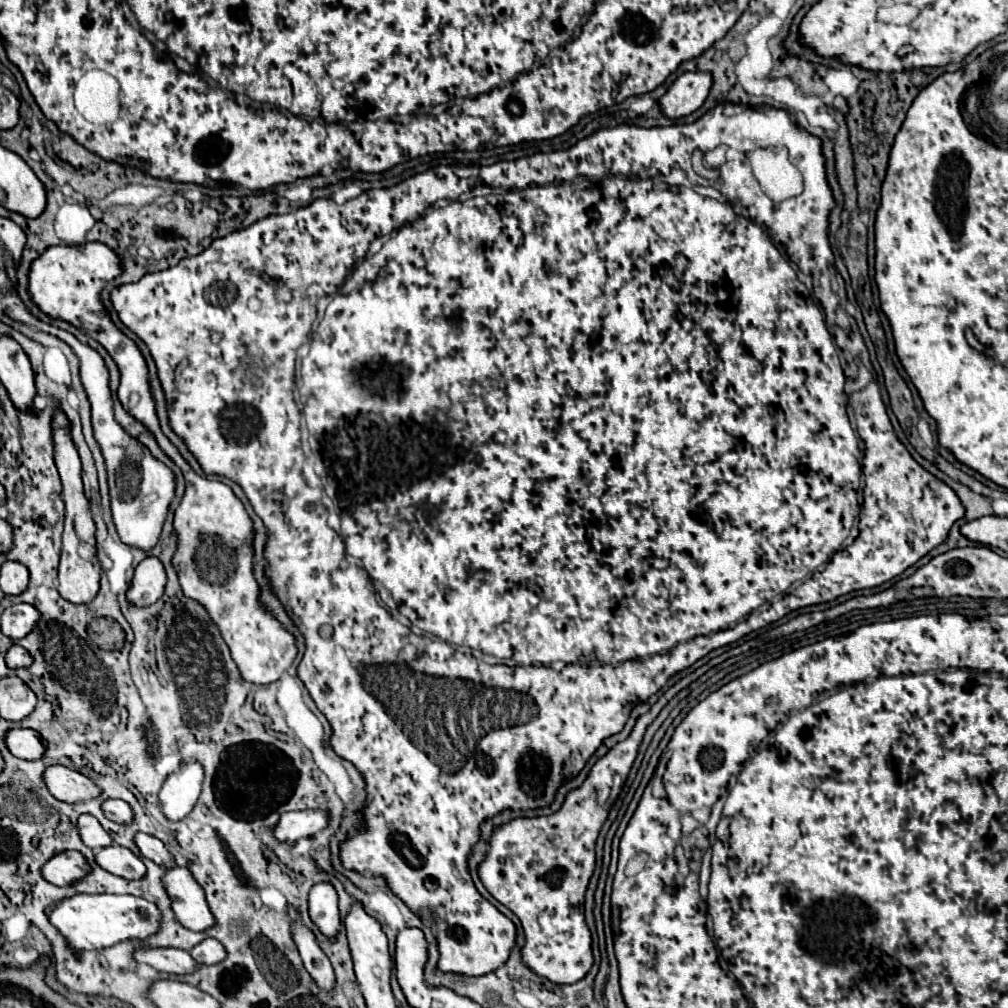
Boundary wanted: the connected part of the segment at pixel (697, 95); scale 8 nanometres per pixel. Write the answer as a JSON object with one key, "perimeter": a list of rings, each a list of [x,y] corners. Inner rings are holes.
{"perimeter":[[[684,72],[660,98],[660,108],[668,118],[682,118],[698,110],[710,92],[710,74]]]}

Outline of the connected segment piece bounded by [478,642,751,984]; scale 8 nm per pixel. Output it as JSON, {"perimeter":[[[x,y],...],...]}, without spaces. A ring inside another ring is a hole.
{"perimeter":[[[748,642],[715,657],[662,694],[660,700],[638,718],[632,734],[594,764],[586,782],[566,796],[556,814],[524,820],[516,818],[494,832],[490,850],[480,864],[478,874],[486,890],[520,918],[526,934],[522,958],[538,976],[544,976],[554,984],[574,984],[582,980],[594,964],[591,933],[584,920],[584,892],[595,869],[596,838],[608,818],[608,798],[614,788],[614,776],[626,780],[642,736],[664,704],[711,668],[746,653],[751,647],[747,645]]]}

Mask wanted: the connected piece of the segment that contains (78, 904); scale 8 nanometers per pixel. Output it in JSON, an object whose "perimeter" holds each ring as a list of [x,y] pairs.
{"perimeter":[[[76,894],[62,900],[52,912],[50,922],[66,936],[68,944],[76,950],[102,950],[124,940],[146,940],[162,926],[162,914],[154,902],[138,896],[114,896],[114,894]]]}

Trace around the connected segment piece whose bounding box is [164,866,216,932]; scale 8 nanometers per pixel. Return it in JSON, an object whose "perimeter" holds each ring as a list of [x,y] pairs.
{"perimeter":[[[174,866],[172,870],[166,870],[164,882],[168,896],[172,898],[174,914],[182,926],[194,932],[204,932],[216,924],[210,906],[206,906],[206,892],[194,882],[190,870]]]}

